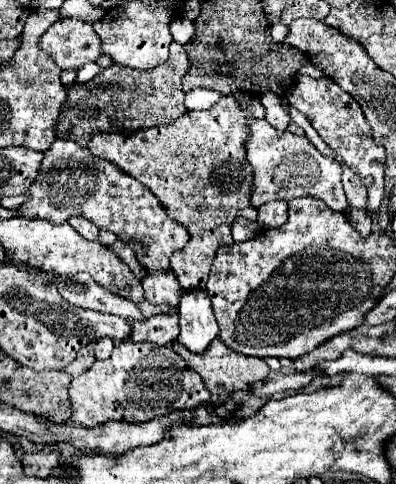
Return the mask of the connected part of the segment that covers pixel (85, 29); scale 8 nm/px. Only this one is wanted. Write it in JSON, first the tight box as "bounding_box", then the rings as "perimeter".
{"bounding_box":[38,18,100,68],"perimeter":[[[60,18],[38,40],[38,48],[62,68],[82,68],[86,62],[94,62],[100,52],[100,40],[92,24],[78,18]]]}

